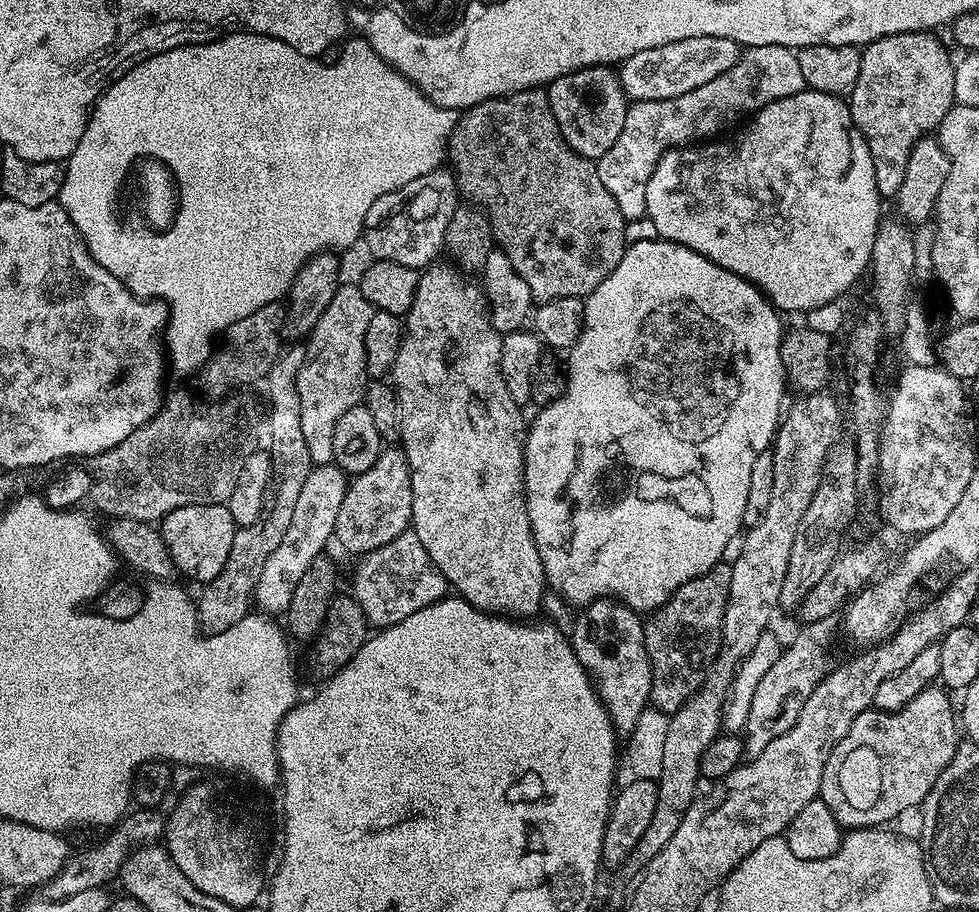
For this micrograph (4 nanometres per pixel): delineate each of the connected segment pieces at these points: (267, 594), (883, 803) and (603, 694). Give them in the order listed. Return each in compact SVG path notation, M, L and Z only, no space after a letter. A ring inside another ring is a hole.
M335 463L321 464L313 467L312 473L306 478L302 486L302 494L298 494L298 503L294 505L294 519L282 538L282 543L270 554L266 560L266 567L262 570L262 578L258 578L258 586L254 597L257 609L264 612L287 613L290 598L294 598L294 586L305 572L306 566L314 562L327 548L324 548L336 535L338 510L342 506L342 498L346 494L350 480Z
M933 686L906 702L902 710L869 710L854 718L850 730L826 758L818 797L841 829L884 826L907 808L923 805L958 747L958 712L947 695L951 696L943 687Z
M615 598L595 600L579 609L572 624L570 639L578 662L594 682L612 726L617 733L629 734L650 704L652 663L644 645L645 621L641 613Z

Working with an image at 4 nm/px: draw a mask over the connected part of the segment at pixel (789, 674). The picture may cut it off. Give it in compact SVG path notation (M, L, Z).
M833 615L820 621L810 621L801 628L792 642L785 645L778 661L766 670L754 690L750 714L742 734L742 752L747 761L756 760L770 742L774 742L794 726L794 722L801 716L806 698L810 698L815 686L826 674L826 651L829 650L836 632L838 634L837 617Z

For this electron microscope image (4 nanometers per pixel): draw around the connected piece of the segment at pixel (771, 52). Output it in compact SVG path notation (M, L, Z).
M777 44L745 47L734 66L698 89L662 101L633 103L626 122L622 122L622 134L618 134L614 146L595 161L598 178L602 178L602 186L606 186L614 202L618 202L625 221L642 219L646 210L646 184L658 166L658 158L669 148L707 141L723 133L720 131L727 124L743 121L762 106L802 91L805 91L804 79L793 49Z

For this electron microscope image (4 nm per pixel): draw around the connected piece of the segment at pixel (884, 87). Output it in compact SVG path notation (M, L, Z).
M935 31L890 34L861 51L862 70L850 93L852 117L873 157L874 182L881 197L895 197L914 142L935 133L956 104L956 65Z

